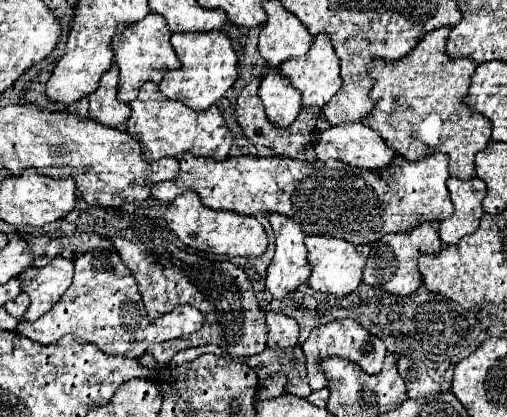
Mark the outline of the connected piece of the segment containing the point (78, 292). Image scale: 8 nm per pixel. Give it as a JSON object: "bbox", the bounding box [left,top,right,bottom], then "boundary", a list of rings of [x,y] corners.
{"bbox":[17,251,205,357],"boundary":[[[87,251],[75,259],[73,283],[55,303],[55,307],[33,323],[19,323],[17,331],[43,345],[59,341],[63,335],[77,335],[79,339],[97,345],[105,353],[141,357],[153,343],[199,331],[203,321],[205,319],[201,317],[201,311],[181,305],[149,323],[137,281],[133,279],[131,269],[123,263],[121,255],[117,251]]]}

